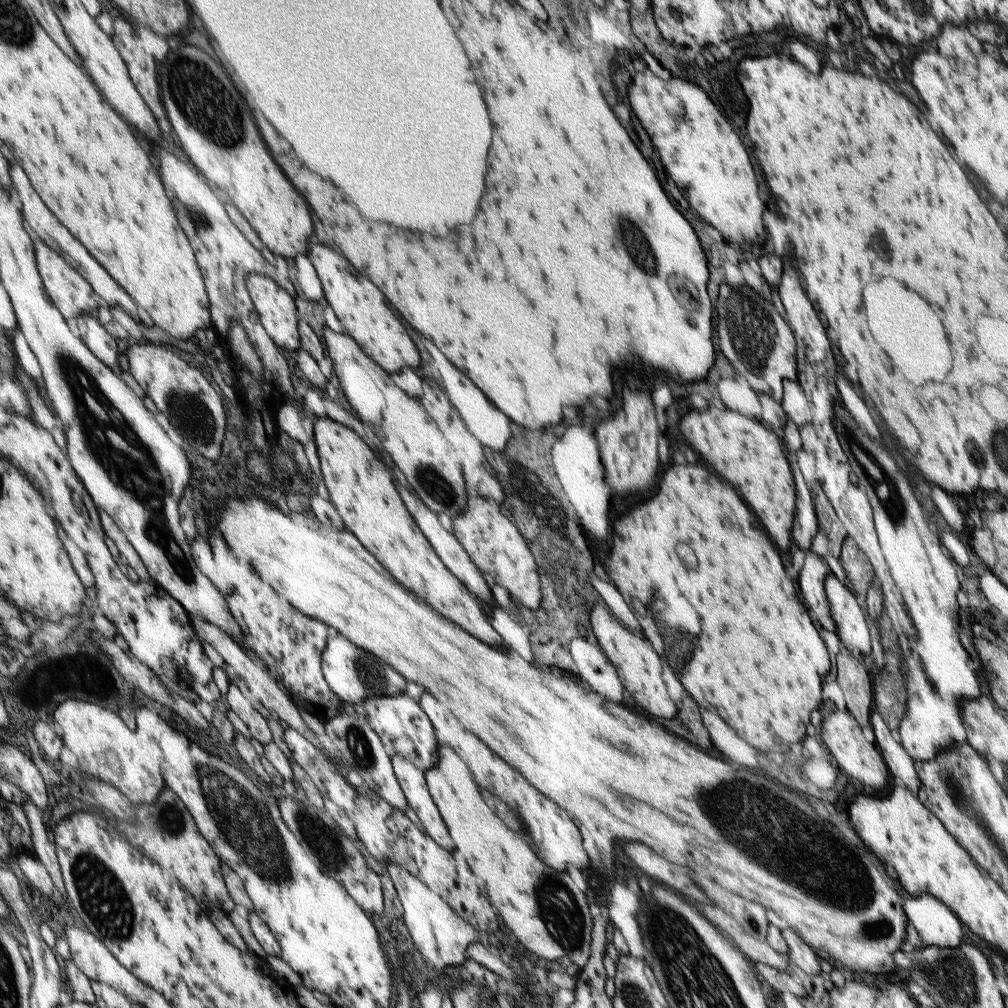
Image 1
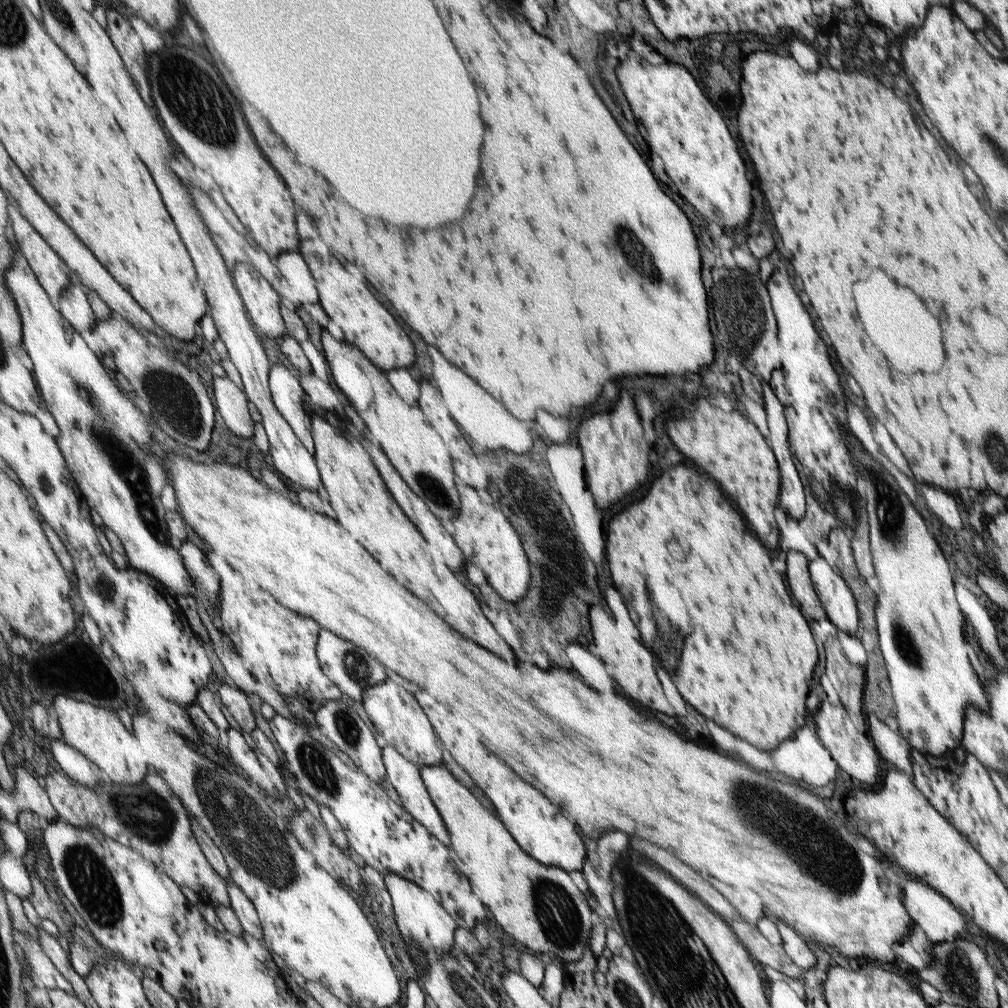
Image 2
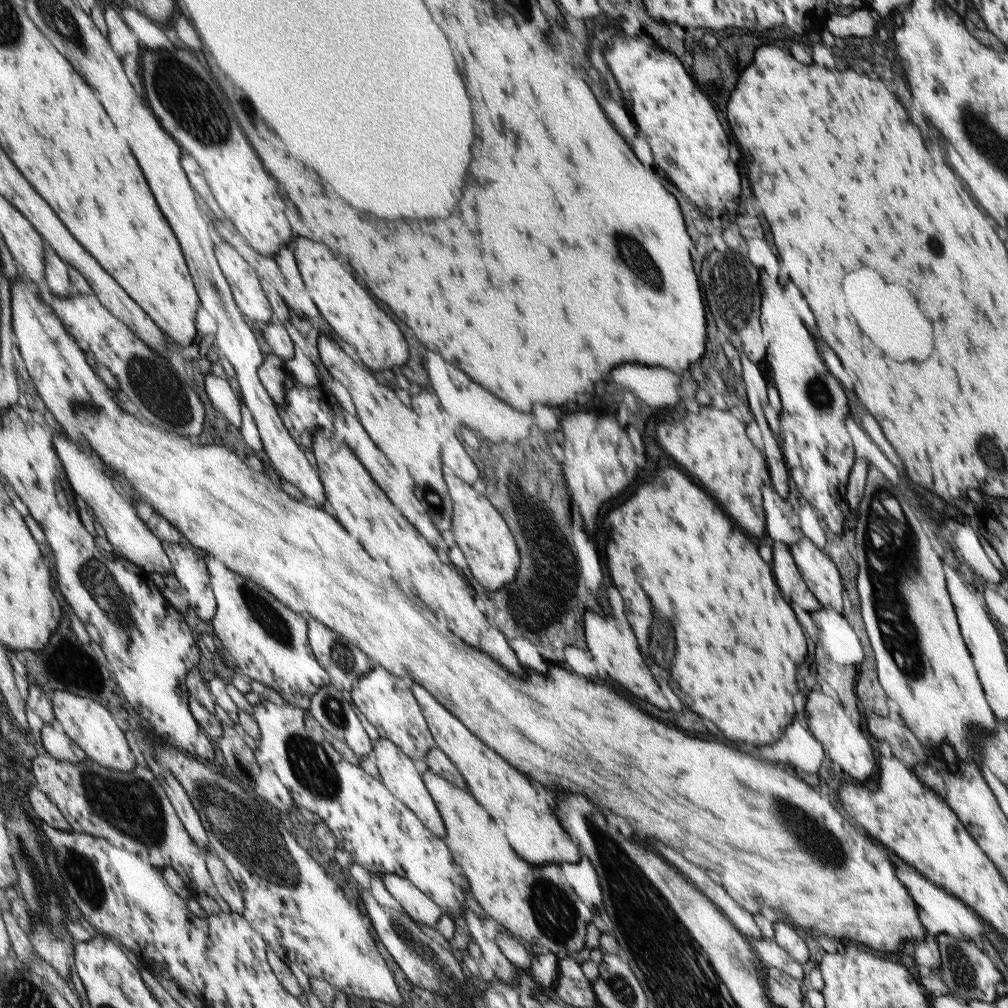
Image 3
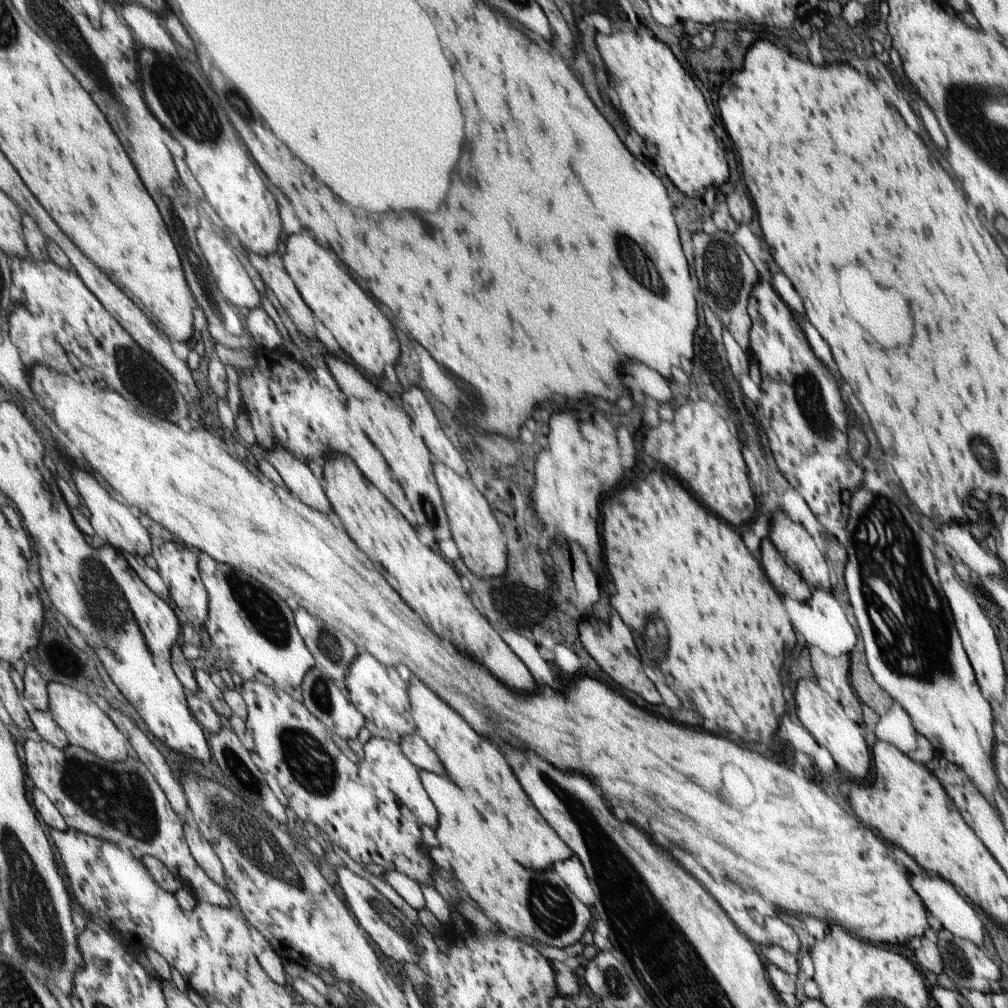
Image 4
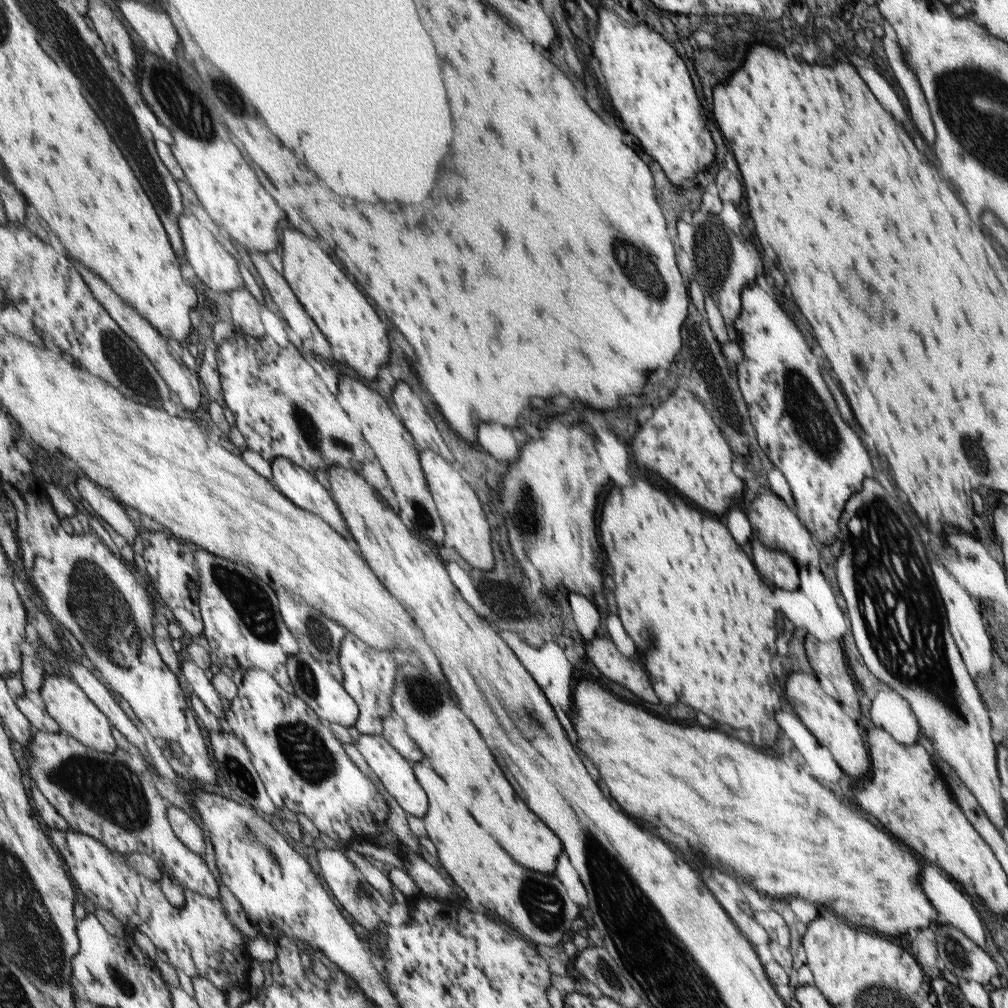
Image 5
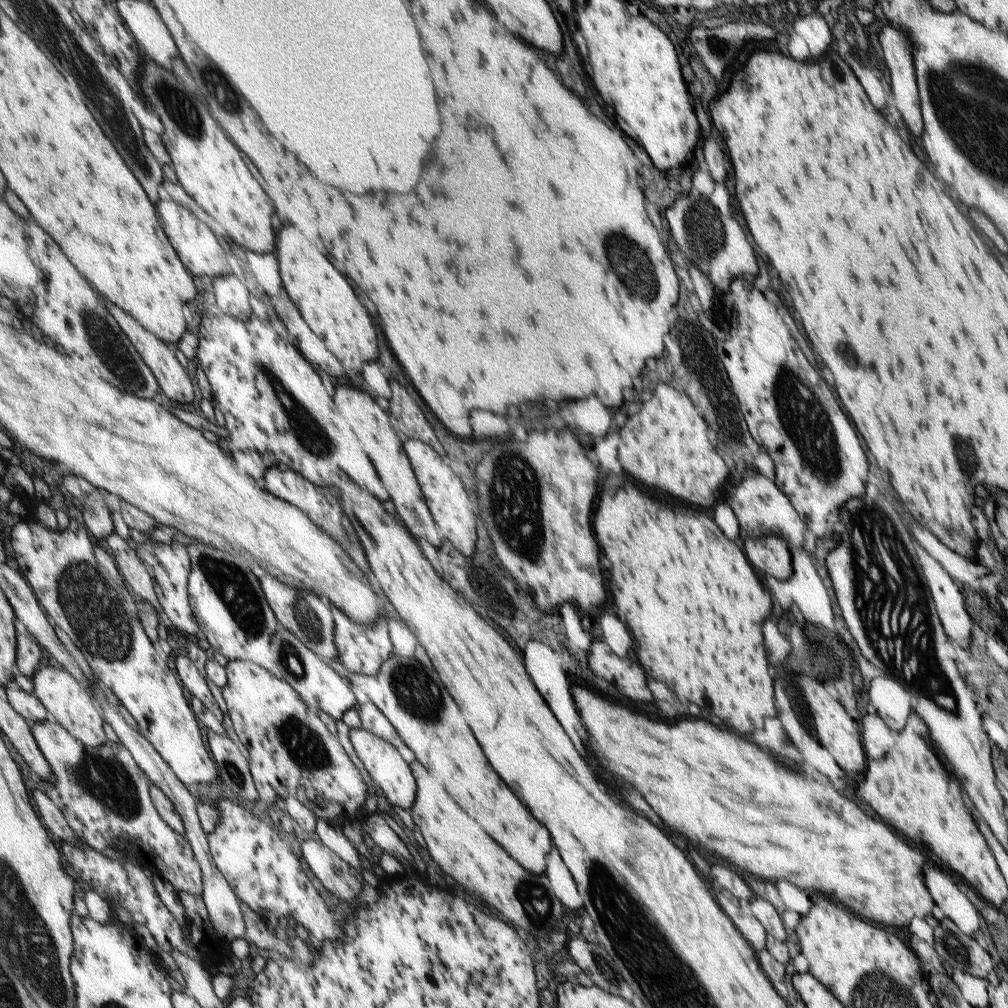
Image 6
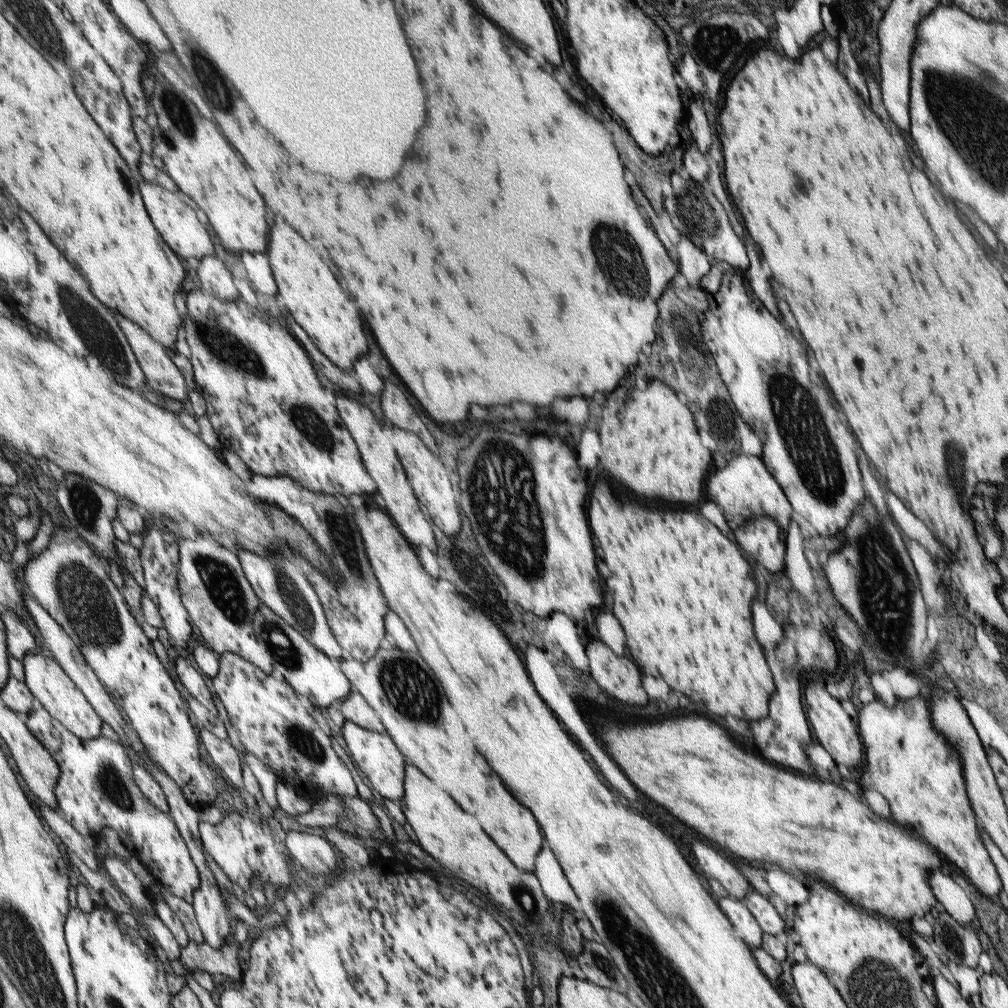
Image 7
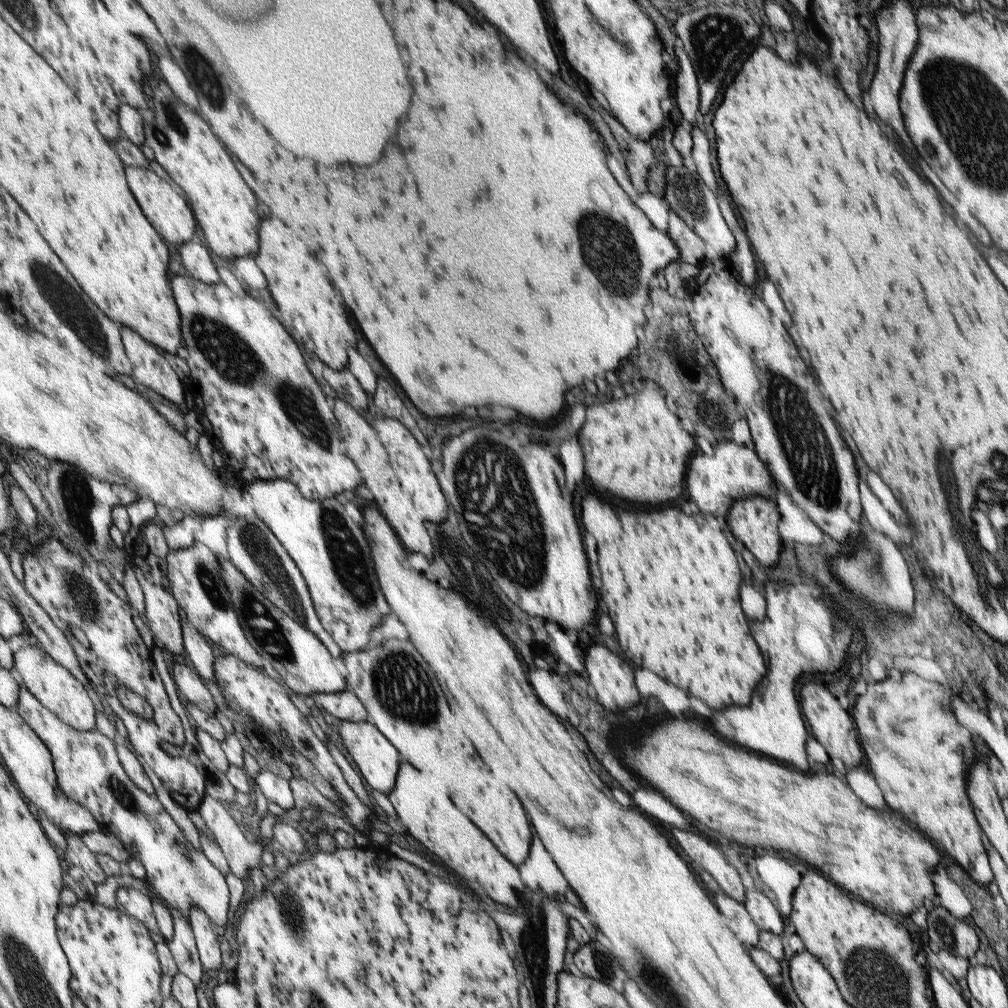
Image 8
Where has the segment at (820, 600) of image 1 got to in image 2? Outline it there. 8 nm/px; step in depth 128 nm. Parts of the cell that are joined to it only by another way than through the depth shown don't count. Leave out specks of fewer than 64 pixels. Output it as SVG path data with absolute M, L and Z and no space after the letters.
M788 550L785 554L785 582L793 600L799 604L799 608L803 608L803 614L819 622L827 619L827 616L815 594L814 585L811 584L807 562L809 559L804 554L796 550Z

